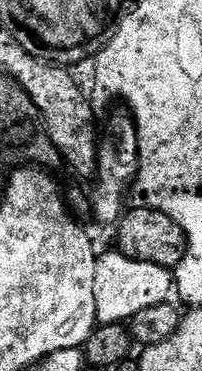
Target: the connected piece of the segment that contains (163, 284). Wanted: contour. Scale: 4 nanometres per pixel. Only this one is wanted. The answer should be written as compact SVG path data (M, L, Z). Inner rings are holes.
M111 250L96 259L91 289L96 321L99 324L121 324L129 322L141 310L168 303L173 296L173 272L170 268L153 266L153 262L135 261L118 250Z

